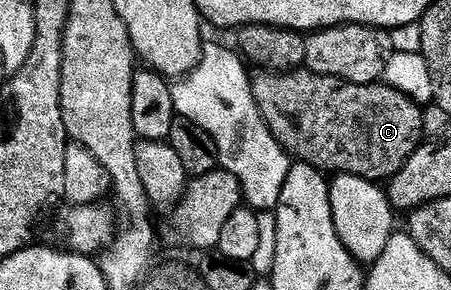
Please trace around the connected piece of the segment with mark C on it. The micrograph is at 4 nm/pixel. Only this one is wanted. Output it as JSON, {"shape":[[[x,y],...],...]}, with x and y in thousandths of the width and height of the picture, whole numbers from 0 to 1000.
{"shape":[[[678,238],[612,252],[568,241],[557,259],[561,334],[588,431],[647,552],[705,576],[718,597],[789,603],[825,624],[863,624],[902,545],[940,490],[940,372],[898,321],[856,286],[763,286],[747,266],[705,259]]]}

